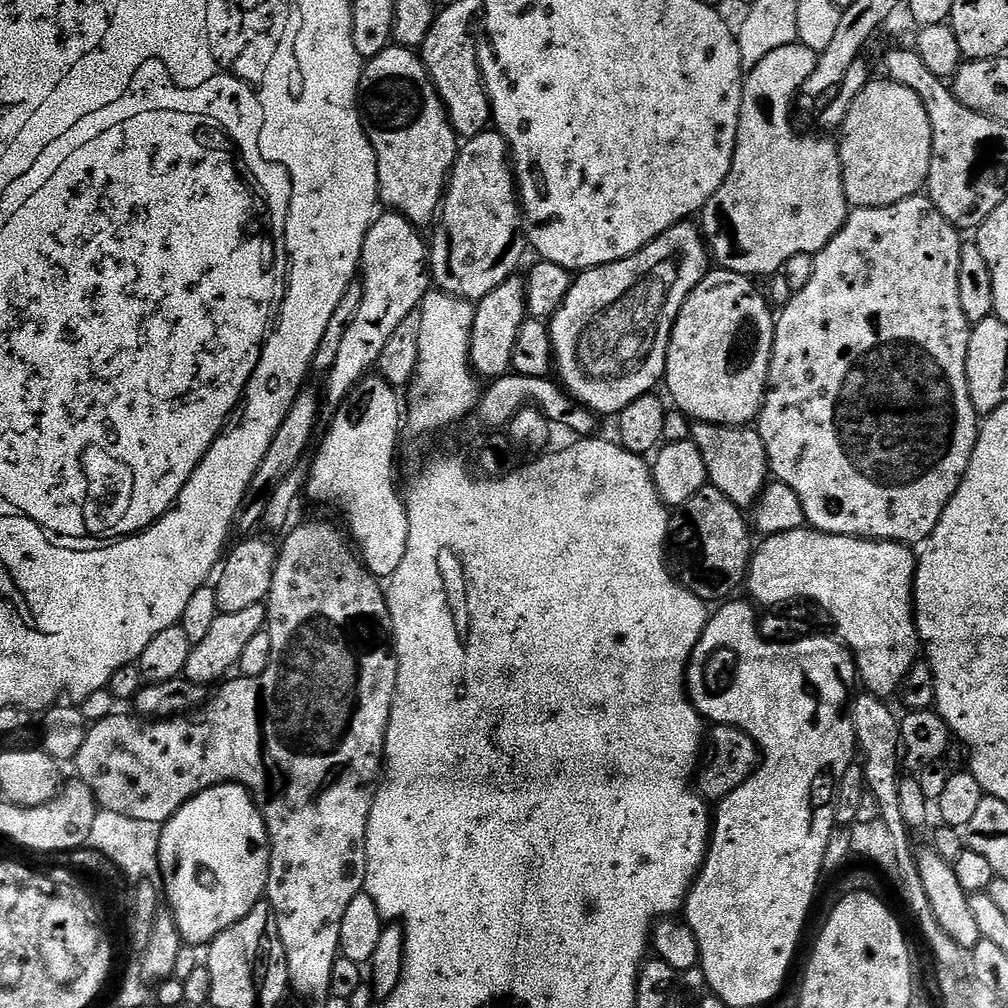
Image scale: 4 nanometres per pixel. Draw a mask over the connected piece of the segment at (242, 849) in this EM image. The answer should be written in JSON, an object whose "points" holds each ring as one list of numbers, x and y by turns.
{"points":[[219,784,210,790,199,792,194,798,190,798,185,802,184,805,164,823,161,830,158,872,160,876,168,876,172,872,172,885,168,888,168,902,166,898,166,904,172,913,174,922,178,926,180,939,185,945,207,946,211,944,214,938,218,938,218,934,222,934,222,930,230,930,230,926,242,922,242,918,246,918,246,914,250,914,250,910,254,910,254,906,265,899,266,889,268,887,268,831,264,825,264,819,259,808,256,807,256,803,252,800,252,793,242,787,241,784]]}

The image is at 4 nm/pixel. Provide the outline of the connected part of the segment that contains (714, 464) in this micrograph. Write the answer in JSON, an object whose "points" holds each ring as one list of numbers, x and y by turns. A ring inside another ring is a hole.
{"points":[[696,422,692,424,690,438,702,453,702,462,706,462,708,484,722,490,722,494,726,494,726,498,741,510,751,509,770,480,766,448,759,431,752,426,731,428,725,424]]}

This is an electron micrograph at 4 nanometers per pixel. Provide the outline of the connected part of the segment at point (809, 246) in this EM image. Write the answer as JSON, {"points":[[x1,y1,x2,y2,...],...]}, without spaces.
{"points":[[799,42,790,46,782,46,778,50,766,54,766,58,762,58,762,62,758,62,758,66,754,66,744,77,744,93,742,94,742,106,740,107,736,149,730,166,730,174,726,174,726,182,722,182,722,186,718,186,714,198,710,198,710,202,706,202,703,212,699,213,698,216,698,227,703,235,704,243,708,246,711,259,719,267,725,268,727,272,742,274,749,278,772,276,787,260,792,260,795,256,809,255,808,257,811,257,813,254,821,252,830,242,830,238,834,238,834,234,838,234,838,230,846,222,850,205,844,193,844,171,840,165,840,149,837,141,835,139,827,140,826,137,828,136,824,134,821,134,822,136,799,136,792,129,792,99,795,98,796,92,798,96,798,93,803,89,804,80,810,74,814,74,817,55,814,50,808,49]]}

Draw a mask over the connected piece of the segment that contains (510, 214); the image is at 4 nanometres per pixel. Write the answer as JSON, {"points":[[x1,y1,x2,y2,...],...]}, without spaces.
{"points":[[489,130,489,131,483,132,482,134,478,134,474,138,470,138,469,140,463,141,463,143,461,143,459,145,458,151,456,153,456,161,454,162,454,166,452,167,452,172,451,172,451,174,448,175,448,187,445,188,444,199,441,200,441,202,440,202,440,210,438,213,438,219,435,221,435,224,434,224,434,229,435,228,436,228,436,233,433,234,432,240,431,240,431,236,430,236,430,247,428,250,428,267,430,269,431,283,433,285,435,285,435,287,437,289,439,289,439,291,449,292,451,296,458,296,462,300,470,300,473,302,479,302,479,300,481,300,482,298,486,298,486,294,490,294,490,290,498,290,498,286,502,286,502,282,506,282,512,276,517,275,519,268,516,268,516,267,518,267,520,264,520,255,523,254,524,248,525,248,525,252,526,252,526,237,522,231,522,209,521,209,520,202,518,199,518,193,516,190,516,182,514,179,512,165,510,163,510,153,508,150,508,143,506,141,504,141,504,136,502,133,497,132,495,130]]}

